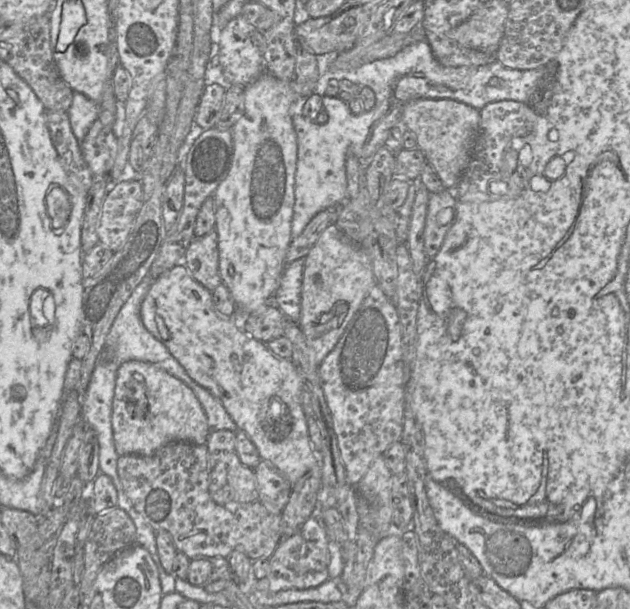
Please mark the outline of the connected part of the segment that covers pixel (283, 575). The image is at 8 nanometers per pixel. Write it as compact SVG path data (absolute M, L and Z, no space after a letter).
M317 515L308 518L292 536L283 538L269 557L270 572L267 575L269 590L278 592L288 589L307 589L321 585L329 578L328 532Z

